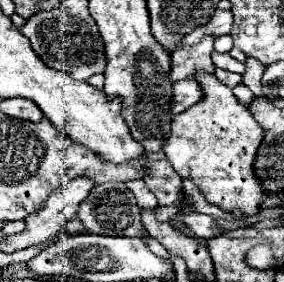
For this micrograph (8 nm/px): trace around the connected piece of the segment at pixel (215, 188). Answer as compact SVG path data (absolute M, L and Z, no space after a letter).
M196 72L196 80L204 90L204 98L172 118L172 132L164 140L162 150L180 178L190 178L204 198L222 210L242 210L244 216L256 216L258 204L268 196L254 174L256 150L262 142L262 126L236 100L232 90L216 80L214 74Z

